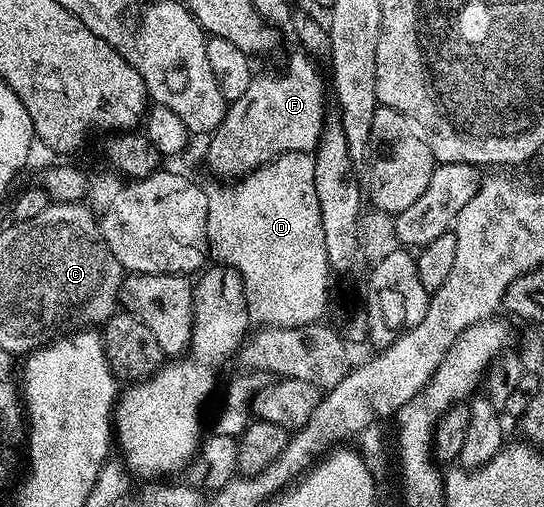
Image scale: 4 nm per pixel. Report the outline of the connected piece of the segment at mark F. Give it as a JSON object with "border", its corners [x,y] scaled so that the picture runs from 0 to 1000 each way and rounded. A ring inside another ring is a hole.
{"border":[[[548,103],[529,116],[520,144],[483,144],[478,152],[476,146],[463,150],[450,187],[419,205],[410,241],[393,262],[386,264],[382,278],[388,280],[381,286],[381,325],[399,347],[417,349],[410,353],[445,353],[524,302],[572,302],[592,274],[597,245],[594,205],[605,199],[597,152],[596,146],[594,152],[586,146],[585,132],[572,122],[577,118],[563,103]]]}

